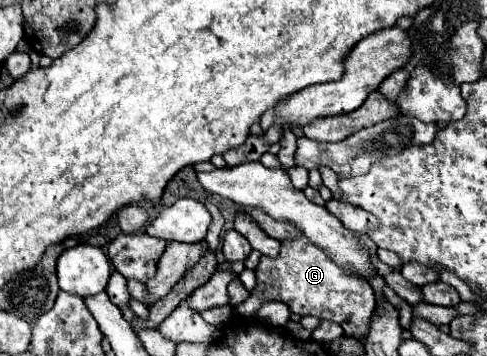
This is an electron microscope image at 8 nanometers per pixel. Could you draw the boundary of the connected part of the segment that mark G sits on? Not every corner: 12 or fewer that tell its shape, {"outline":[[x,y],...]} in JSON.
{"outline":[[305,233],[261,257],[257,287],[233,313],[265,301],[335,321],[363,337],[375,293]]}

